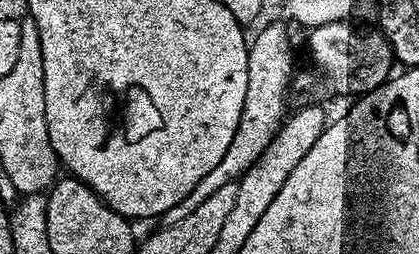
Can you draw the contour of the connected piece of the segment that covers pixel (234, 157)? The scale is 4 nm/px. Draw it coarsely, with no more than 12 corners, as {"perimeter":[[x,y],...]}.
{"perimeter":[[280,22],[253,38],[238,129],[180,203],[187,214],[237,181],[270,144],[294,82]]}

